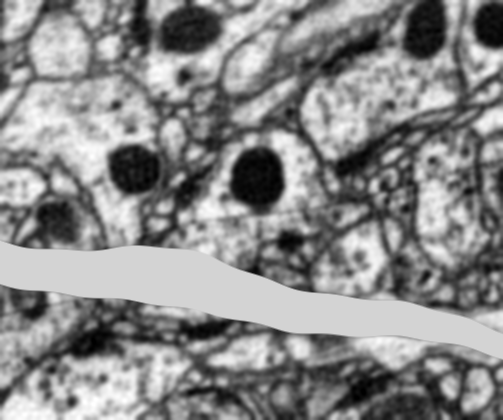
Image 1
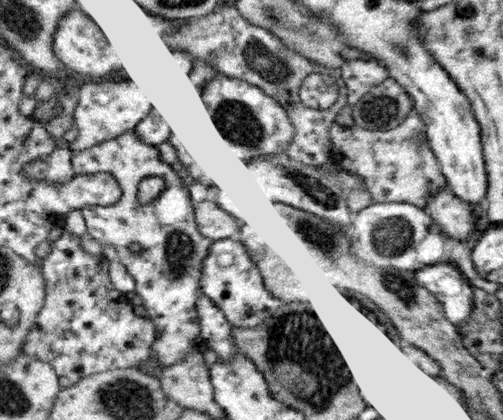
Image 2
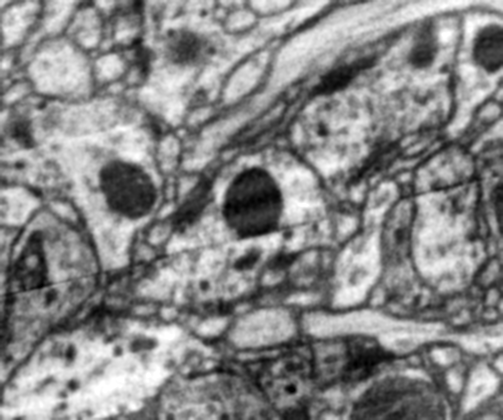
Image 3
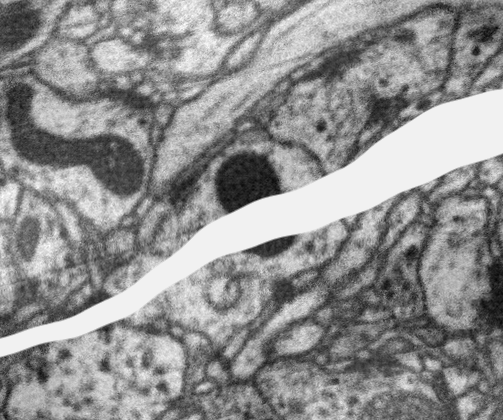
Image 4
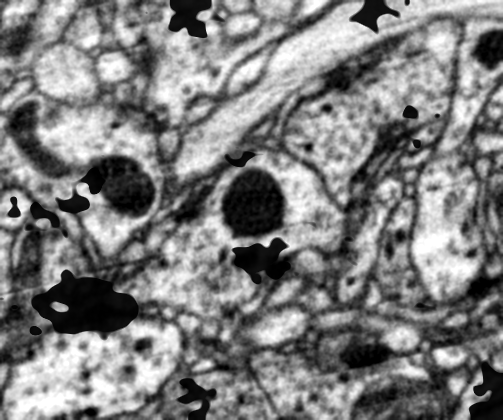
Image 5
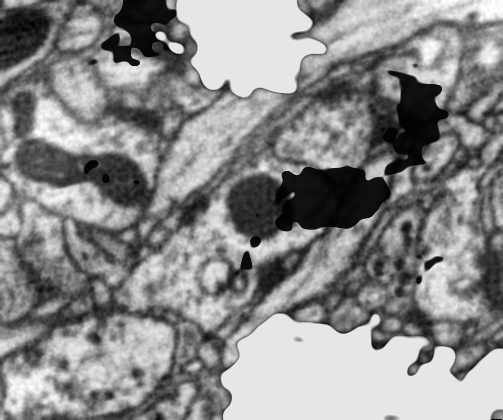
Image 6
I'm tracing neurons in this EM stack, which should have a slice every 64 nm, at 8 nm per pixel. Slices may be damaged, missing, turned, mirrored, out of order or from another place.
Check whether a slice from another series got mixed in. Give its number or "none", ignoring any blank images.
2

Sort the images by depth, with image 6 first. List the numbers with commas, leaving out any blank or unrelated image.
6, 4, 5, 3, 1

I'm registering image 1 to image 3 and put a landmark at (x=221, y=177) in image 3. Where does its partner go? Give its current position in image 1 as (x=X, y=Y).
(x=226, y=152)

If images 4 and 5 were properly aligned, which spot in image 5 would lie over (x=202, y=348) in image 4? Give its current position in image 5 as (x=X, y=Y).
(x=195, y=329)

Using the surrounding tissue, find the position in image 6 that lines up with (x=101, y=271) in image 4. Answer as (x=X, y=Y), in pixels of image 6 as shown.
(x=104, y=279)

